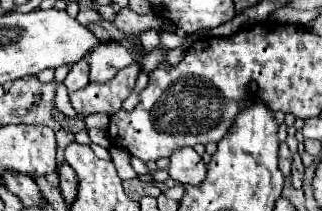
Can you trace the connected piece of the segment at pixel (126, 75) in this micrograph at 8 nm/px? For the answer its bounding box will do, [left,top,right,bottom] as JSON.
[69,63,139,115]

